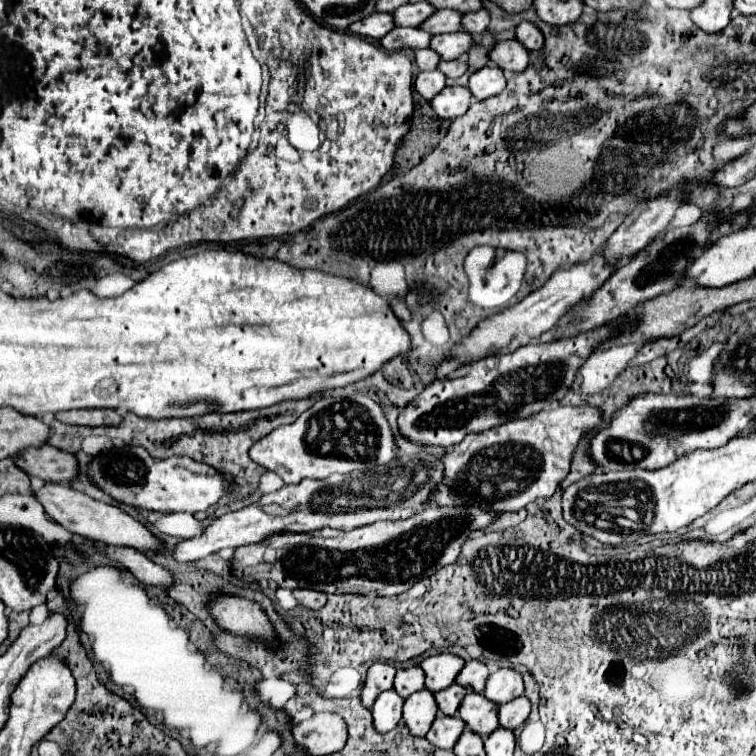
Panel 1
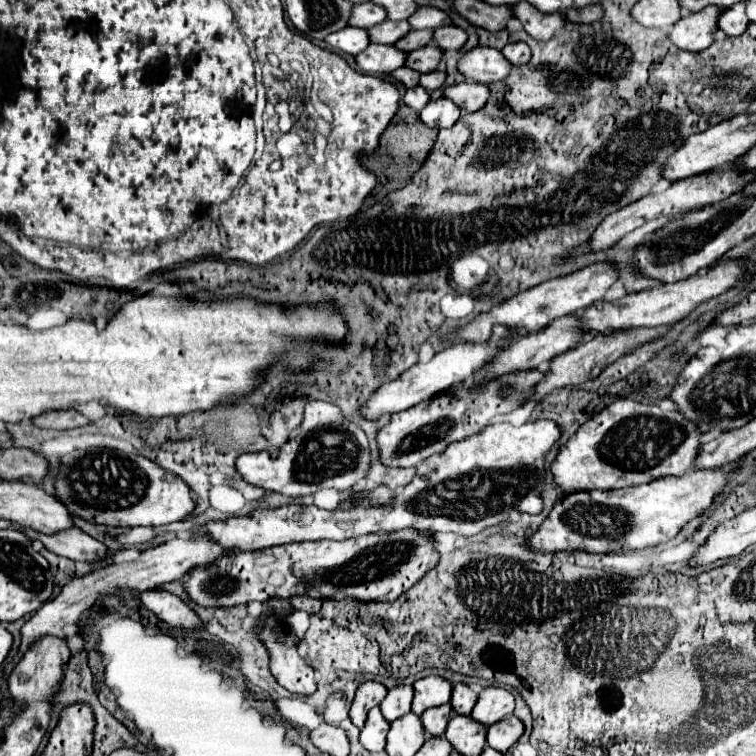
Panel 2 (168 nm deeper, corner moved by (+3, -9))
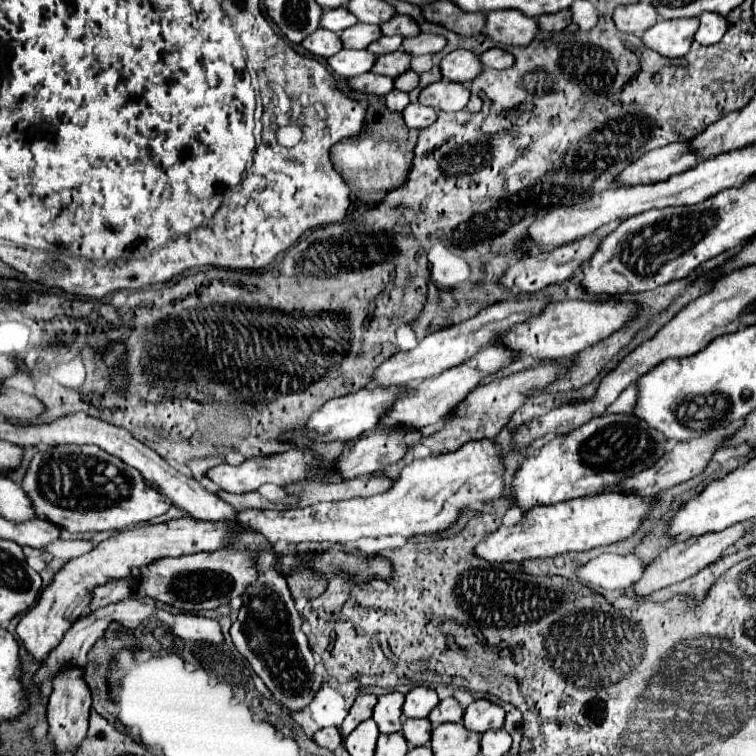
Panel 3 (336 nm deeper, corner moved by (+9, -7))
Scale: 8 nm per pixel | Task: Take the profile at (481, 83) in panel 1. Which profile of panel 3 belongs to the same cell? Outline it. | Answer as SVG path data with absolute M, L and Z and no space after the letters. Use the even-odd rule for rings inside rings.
M437 81L425 87L419 95L419 103L435 107L437 111L461 111L469 103L469 89L453 81Z

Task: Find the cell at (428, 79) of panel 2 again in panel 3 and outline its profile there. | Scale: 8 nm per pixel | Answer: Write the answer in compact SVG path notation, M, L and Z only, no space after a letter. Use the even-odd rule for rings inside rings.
M407 71L405 75L401 75L401 77L397 77L397 89L399 91L413 91L415 87L419 87L419 73L415 73L415 71Z

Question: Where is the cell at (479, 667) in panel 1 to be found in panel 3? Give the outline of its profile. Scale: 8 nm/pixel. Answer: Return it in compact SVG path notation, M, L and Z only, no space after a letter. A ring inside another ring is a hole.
M445 697L431 713L429 713L431 723L459 723L463 719L463 709L461 703L455 697Z

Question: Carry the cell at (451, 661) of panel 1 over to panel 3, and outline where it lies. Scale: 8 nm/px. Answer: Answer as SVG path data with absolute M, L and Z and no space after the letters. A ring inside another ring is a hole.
M417 685L405 695L403 715L405 717L427 717L437 703L439 703L439 697L437 697L435 689Z

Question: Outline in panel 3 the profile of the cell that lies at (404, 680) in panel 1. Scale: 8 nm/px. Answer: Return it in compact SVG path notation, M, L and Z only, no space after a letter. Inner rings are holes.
M399 691L381 695L377 699L377 705L373 709L373 721L377 723L381 733L389 735L389 733L401 731L401 725L399 725L401 705L403 705L403 693L399 693Z

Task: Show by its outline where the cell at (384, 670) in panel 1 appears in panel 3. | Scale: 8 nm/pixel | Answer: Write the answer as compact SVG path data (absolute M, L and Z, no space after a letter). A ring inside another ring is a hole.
M369 693L369 695L359 695L359 697L355 699L353 707L349 709L349 713L347 713L343 725L341 725L343 735L349 735L361 721L369 719L371 713L373 713L375 703L377 703L377 695L371 695L371 693Z

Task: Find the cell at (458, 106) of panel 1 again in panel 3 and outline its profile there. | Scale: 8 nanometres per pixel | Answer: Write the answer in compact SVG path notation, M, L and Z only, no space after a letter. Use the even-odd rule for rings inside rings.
M411 103L403 109L403 119L413 129L425 129L437 121L437 111L421 103Z

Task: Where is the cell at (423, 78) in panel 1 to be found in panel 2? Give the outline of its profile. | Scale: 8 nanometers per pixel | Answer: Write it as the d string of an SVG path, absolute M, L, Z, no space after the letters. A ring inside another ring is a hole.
M417 85L417 87L411 87L411 89L407 89L403 101L405 101L405 105L409 105L411 109L421 111L421 109L429 103L429 91L423 89L423 87L419 87L419 85Z

